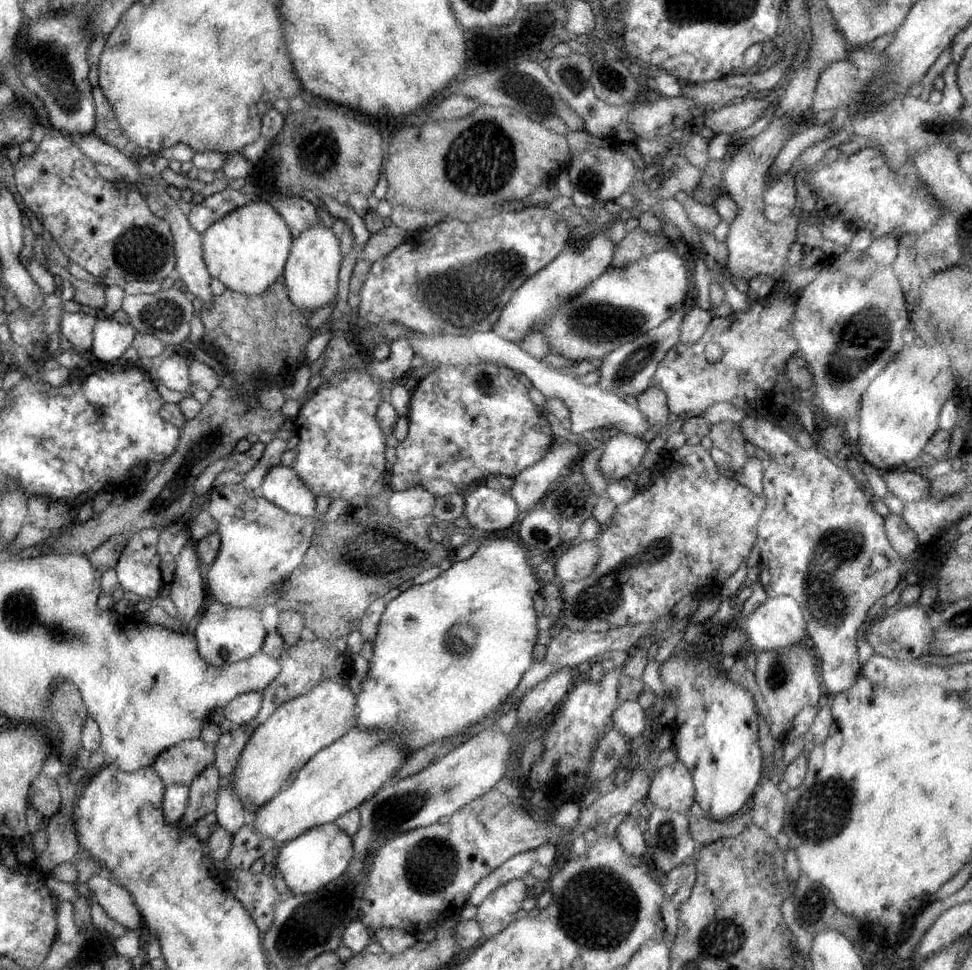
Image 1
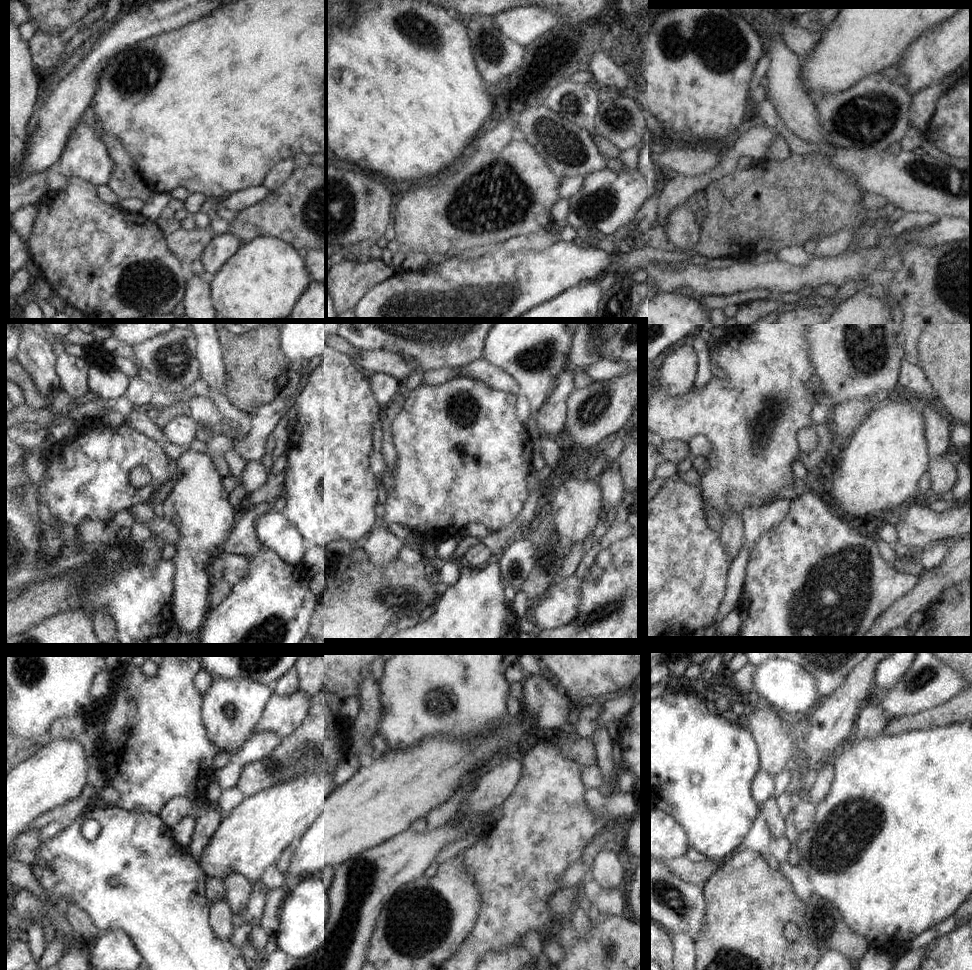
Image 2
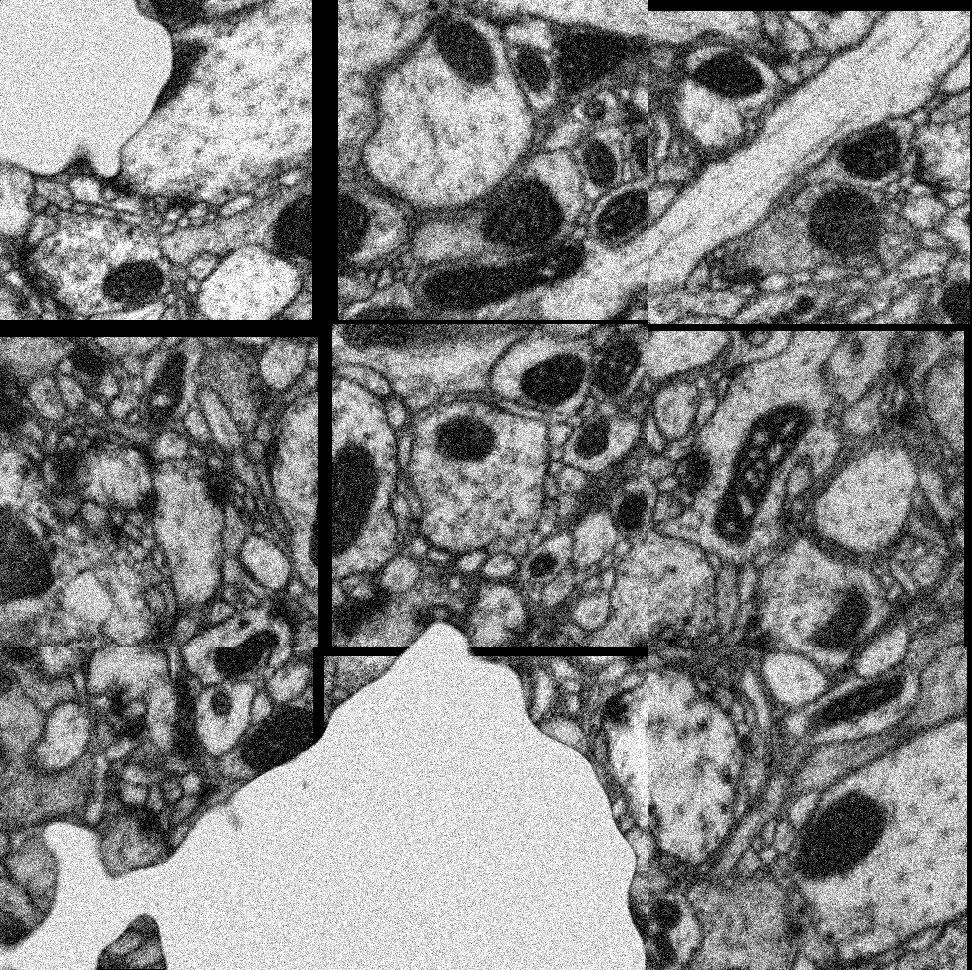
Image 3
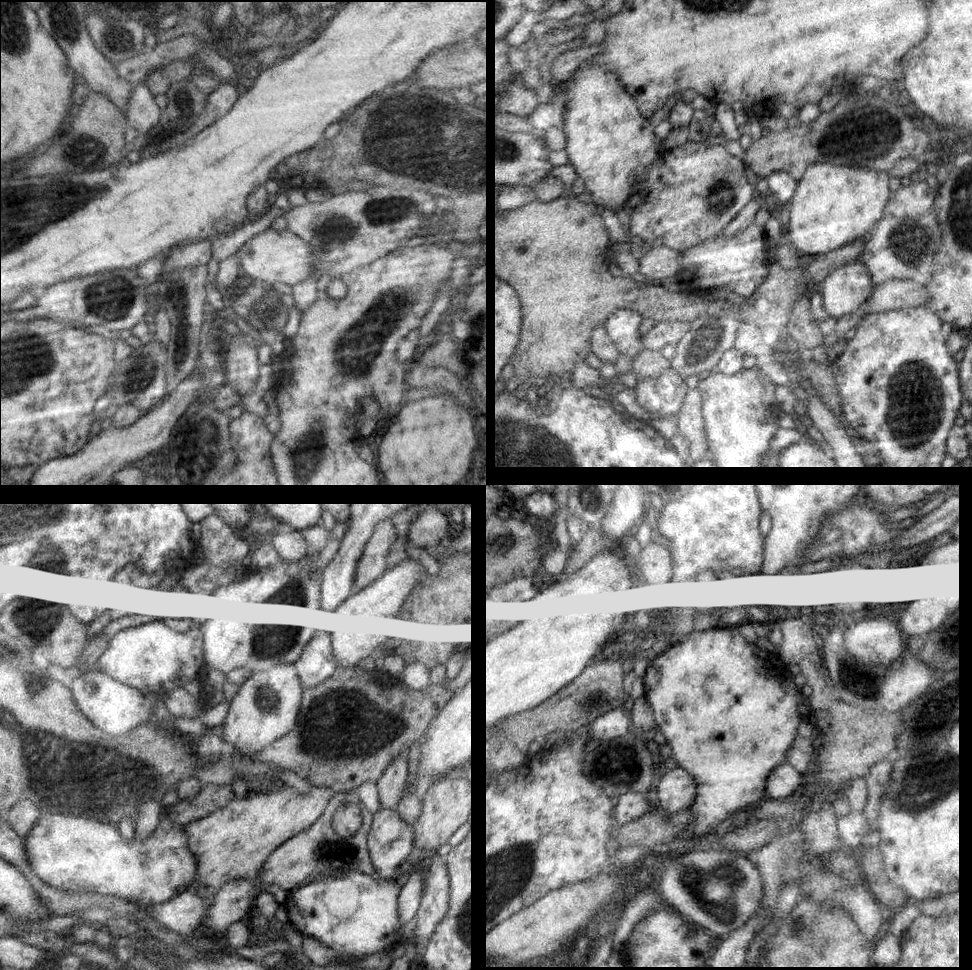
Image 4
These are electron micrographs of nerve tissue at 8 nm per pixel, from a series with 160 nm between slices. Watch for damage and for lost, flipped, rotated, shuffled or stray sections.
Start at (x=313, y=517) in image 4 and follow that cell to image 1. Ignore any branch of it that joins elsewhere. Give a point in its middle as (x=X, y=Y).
(x=281, y=486)

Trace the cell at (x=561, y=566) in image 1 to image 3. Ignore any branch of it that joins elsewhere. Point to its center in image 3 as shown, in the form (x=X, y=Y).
(x=592, y=611)

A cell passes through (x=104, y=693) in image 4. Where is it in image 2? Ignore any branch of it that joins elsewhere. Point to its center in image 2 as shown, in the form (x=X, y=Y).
(x=56, y=773)

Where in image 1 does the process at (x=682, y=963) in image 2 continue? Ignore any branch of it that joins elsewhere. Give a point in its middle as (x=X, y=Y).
(x=679, y=883)

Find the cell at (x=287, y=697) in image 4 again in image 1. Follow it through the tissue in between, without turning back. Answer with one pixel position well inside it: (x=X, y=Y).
(x=224, y=635)

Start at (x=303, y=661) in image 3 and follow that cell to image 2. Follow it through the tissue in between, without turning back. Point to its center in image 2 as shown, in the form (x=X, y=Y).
(x=283, y=714)

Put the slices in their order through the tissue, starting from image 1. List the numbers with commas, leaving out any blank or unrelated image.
1, 2, 3, 4

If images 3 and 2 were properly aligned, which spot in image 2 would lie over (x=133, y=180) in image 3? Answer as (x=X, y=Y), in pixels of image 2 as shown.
(x=149, y=169)

